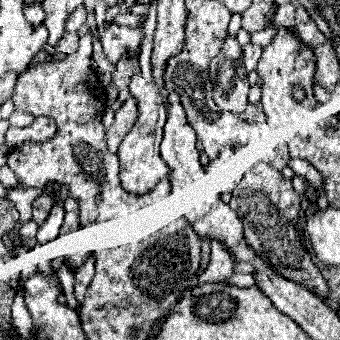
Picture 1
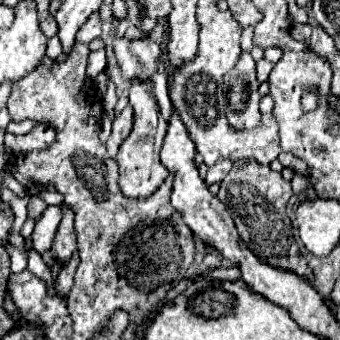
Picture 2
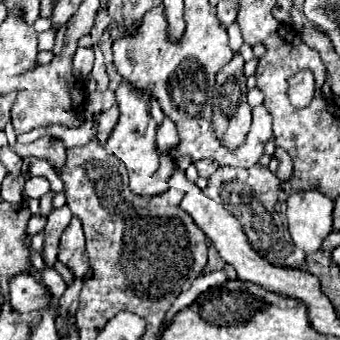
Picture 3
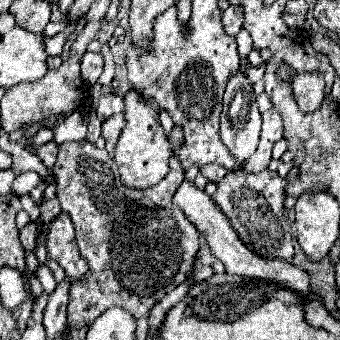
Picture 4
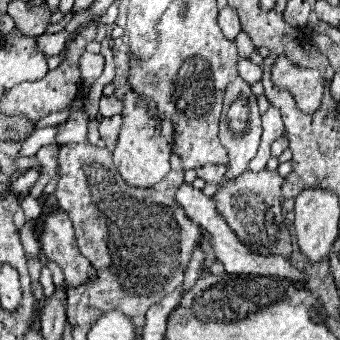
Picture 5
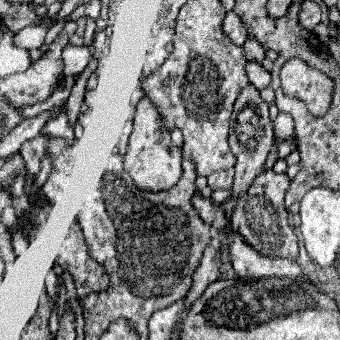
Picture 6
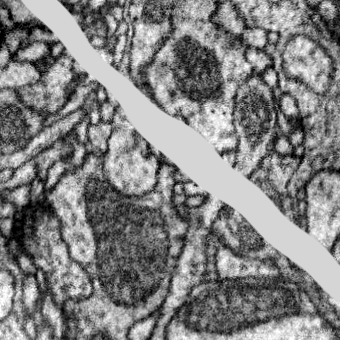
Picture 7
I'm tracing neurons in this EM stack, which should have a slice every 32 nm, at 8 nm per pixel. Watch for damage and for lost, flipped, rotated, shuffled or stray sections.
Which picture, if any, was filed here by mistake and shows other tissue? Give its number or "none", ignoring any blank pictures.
none

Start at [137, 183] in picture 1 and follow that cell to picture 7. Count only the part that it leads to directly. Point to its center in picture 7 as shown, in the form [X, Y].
[128, 166]

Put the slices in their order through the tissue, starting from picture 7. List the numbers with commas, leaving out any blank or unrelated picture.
7, 6, 5, 4, 3, 2, 1

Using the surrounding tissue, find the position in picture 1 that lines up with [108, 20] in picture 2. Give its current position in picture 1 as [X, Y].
[95, 7]

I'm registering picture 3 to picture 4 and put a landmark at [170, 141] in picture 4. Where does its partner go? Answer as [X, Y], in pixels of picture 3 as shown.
[161, 136]

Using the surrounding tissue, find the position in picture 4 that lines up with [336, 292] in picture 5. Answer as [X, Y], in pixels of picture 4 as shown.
[336, 292]

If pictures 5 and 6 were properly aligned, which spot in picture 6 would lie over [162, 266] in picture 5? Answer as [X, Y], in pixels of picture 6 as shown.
[172, 270]

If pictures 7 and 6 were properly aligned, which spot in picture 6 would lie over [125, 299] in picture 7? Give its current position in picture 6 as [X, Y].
[144, 290]

